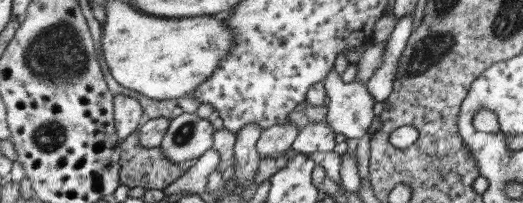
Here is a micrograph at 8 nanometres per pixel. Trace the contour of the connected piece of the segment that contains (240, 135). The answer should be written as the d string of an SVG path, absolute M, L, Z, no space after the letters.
M255 123L245 124L245 127L237 131L237 141L233 149L233 161L237 161L238 186L247 185L250 187L254 183L255 171L259 169L260 159L257 151L257 139L261 137L263 128Z

